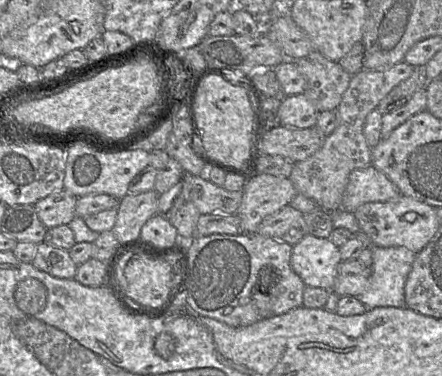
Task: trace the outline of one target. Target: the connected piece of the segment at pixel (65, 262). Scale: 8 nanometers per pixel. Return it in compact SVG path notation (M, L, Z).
M44 241L37 245L31 264L38 270L62 279L72 279L77 272L77 266L67 250L53 247Z

